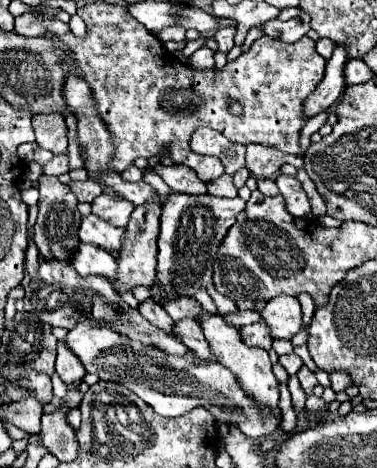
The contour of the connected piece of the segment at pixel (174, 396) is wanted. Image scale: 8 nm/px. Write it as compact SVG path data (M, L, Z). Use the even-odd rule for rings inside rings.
M79 323L75 329L71 329L65 339L71 351L77 353L85 365L87 373L95 373L105 381L125 385L147 405L151 405L157 415L179 417L195 407L207 407L207 411L211 411L217 421L239 425L241 431L249 437L269 437L281 423L281 415L267 413L263 405L255 405L255 401L251 401L251 397L239 389L235 375L229 369L223 369L219 363L195 363L191 353L183 357L167 355L157 345L143 345L109 327L89 327L85 323Z

